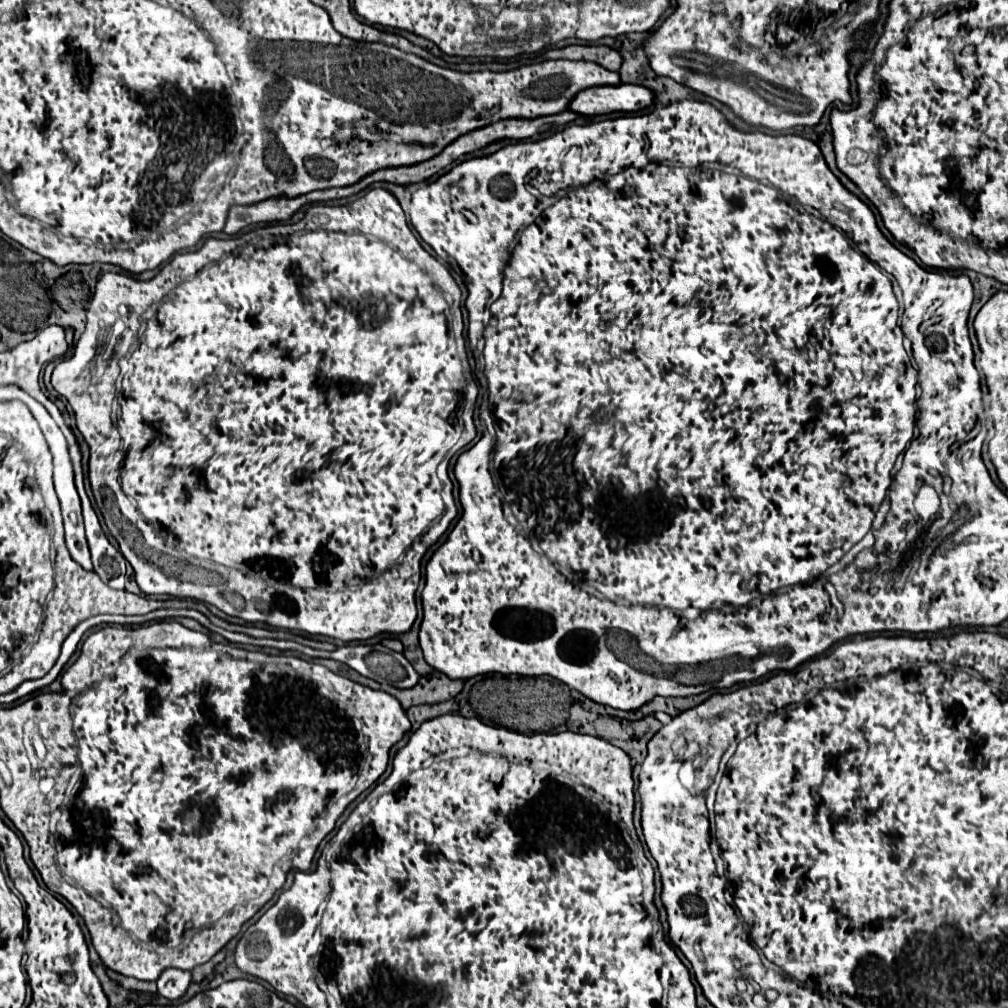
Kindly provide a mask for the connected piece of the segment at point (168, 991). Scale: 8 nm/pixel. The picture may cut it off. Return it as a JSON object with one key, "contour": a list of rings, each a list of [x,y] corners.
{"contour":[[[166,970],[160,974],[158,982],[158,994],[168,998],[168,1000],[178,1000],[186,994],[190,982],[192,982],[192,974],[184,972],[184,970]]]}

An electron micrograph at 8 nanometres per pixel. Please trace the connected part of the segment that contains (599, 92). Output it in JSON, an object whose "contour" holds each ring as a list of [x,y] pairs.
{"contour":[[[620,84],[582,90],[574,96],[574,102],[568,104],[568,110],[582,116],[604,116],[612,112],[640,112],[650,104],[652,96],[646,88]]]}

